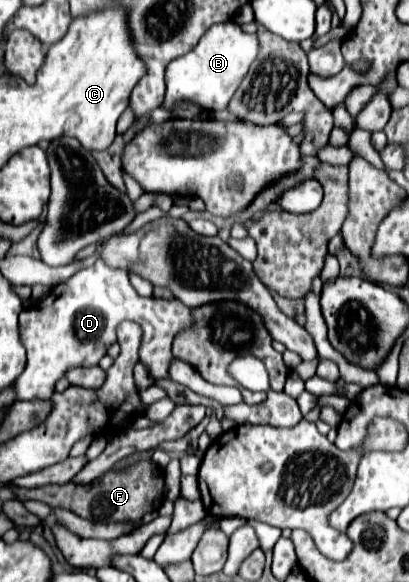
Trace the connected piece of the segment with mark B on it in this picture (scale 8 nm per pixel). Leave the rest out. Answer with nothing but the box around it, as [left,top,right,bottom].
[162,21,258,111]

